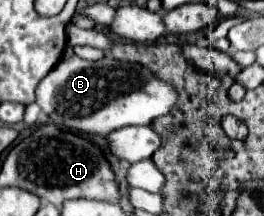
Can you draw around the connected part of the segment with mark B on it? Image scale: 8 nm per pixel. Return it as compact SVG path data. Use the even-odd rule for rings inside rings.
M108 55L100 61L86 61L86 59L80 59L80 57L72 57L70 61L58 63L40 81L40 85L36 87L36 103L58 125L64 125L72 131L108 135L110 131L116 131L116 129L128 127L128 125L150 125L156 117L170 113L178 103L178 91L172 83L162 81L148 67L144 67L140 63L118 61L112 55Z

